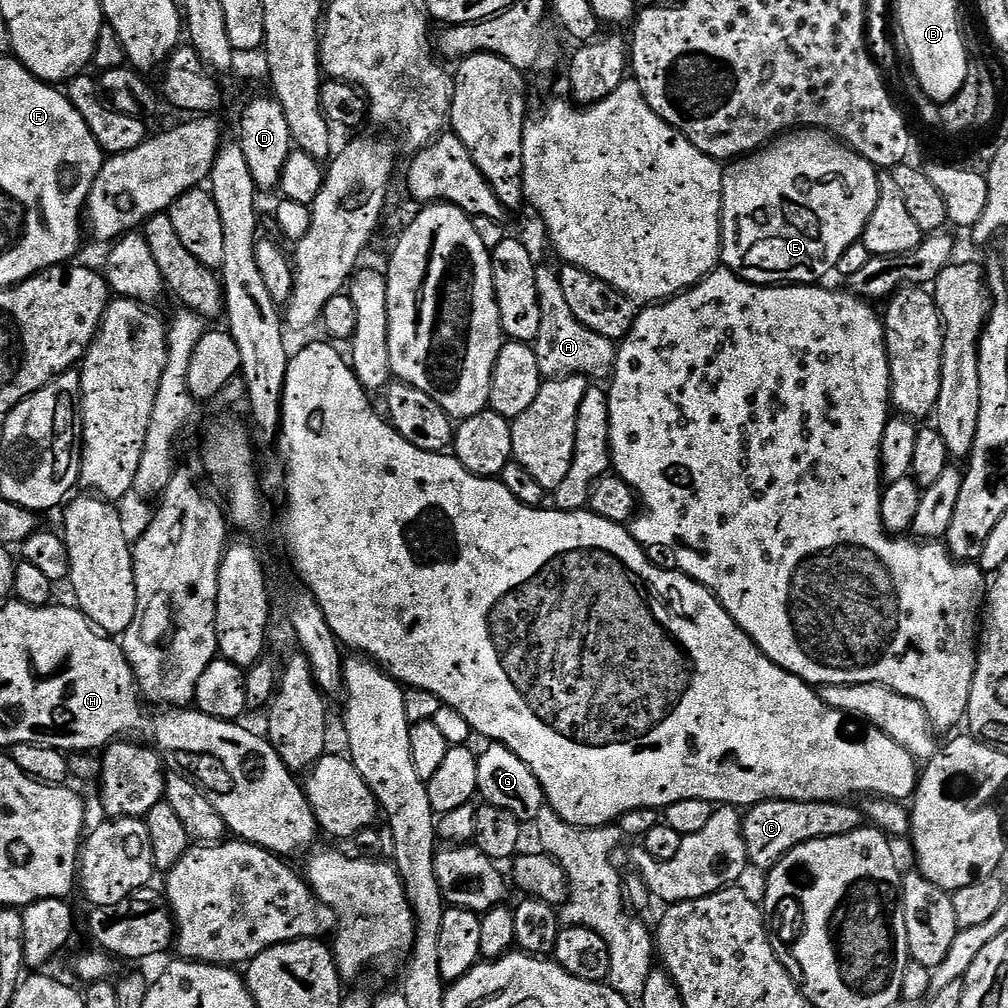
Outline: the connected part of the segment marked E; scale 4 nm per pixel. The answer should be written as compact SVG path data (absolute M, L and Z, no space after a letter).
M793 130L769 143L767 146L749 154L741 156L724 168L722 182L722 264L727 271L736 273L746 282L763 284L765 286L812 286L829 271L835 269L839 259L847 248L857 243L863 237L866 222L870 222L870 214L874 214L874 206L878 206L880 193L880 177L878 169L866 158L852 151L847 144L836 139L835 136L823 130Z

